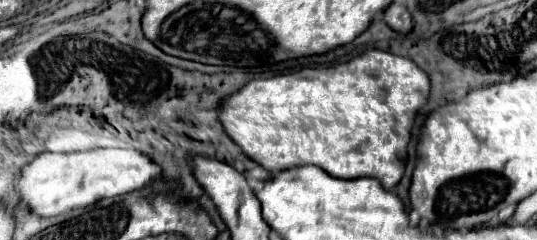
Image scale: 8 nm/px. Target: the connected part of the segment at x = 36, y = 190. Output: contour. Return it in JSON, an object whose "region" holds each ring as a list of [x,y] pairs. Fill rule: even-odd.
{"region":[[[98,148],[70,154],[44,152],[22,168],[18,194],[30,212],[36,212],[38,216],[58,216],[74,208],[96,204],[102,198],[140,190],[158,174],[160,168],[138,150]]]}

